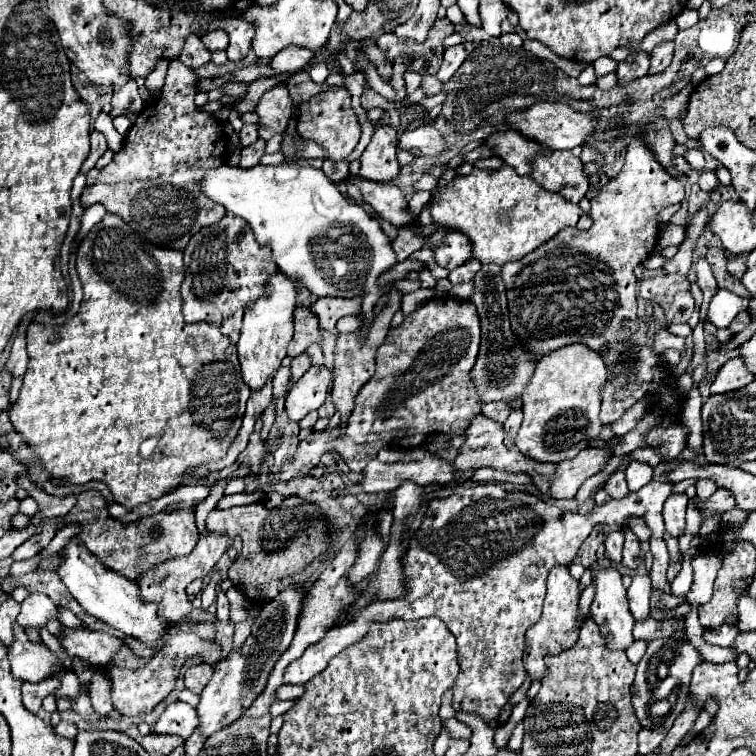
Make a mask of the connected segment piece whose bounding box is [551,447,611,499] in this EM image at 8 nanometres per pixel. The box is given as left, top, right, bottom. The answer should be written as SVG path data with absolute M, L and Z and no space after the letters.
M587 447L579 451L577 457L559 461L557 471L551 479L551 497L573 499L581 483L591 475L599 473L605 467L607 459L611 459L609 447L603 447L603 449Z

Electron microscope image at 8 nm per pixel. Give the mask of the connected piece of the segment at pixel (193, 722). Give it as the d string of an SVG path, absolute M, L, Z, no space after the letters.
M171 703L163 715L159 717L159 721L155 723L155 727L151 729L151 733L155 735L179 735L183 739L187 739L199 725L199 717L195 715L195 709L189 707L187 703Z

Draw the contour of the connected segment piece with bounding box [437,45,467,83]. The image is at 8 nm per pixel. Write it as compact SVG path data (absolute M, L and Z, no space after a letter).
M463 45L447 47L445 53L443 53L443 65L441 65L441 69L437 71L437 77L439 77L443 83L447 83L465 59L467 59L467 51L465 51Z

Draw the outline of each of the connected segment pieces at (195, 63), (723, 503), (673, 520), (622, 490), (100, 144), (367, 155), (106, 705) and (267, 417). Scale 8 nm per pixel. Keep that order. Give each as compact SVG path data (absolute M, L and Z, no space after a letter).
M187 37L187 43L179 55L179 59L187 65L187 67L201 67L201 65L207 65L211 61L211 51L207 51L207 47L201 43L199 37Z
M719 487L717 491L715 491L715 495L711 495L707 501L697 501L697 509L699 511L705 511L705 509L709 509L709 511L727 511L727 509L731 509L731 507L735 507L735 499L733 499L733 495L727 491L727 489L723 489L723 487Z
M673 493L665 501L663 517L665 517L665 529L673 535L679 537L683 525L685 525L685 509L687 509L687 495L685 493Z
M625 471L613 473L613 475L609 477L605 489L607 489L607 493L609 493L613 499L623 499L623 497L629 493L627 481L625 481Z
M93 131L91 133L91 153L89 153L89 159L83 163L83 167L81 167L81 173L87 173L87 171L91 171L95 165L97 165L97 161L103 157L103 153L107 151L107 141L105 141L105 135L103 133L97 133L97 131Z
M379 125L375 129L375 135L371 139L371 143L367 145L367 149L361 155L361 177L375 181L375 183L391 183L393 179L397 179L399 175L399 163L397 163L397 131L391 125Z
M99 671L91 685L89 685L89 697L91 697L91 703L93 703L93 709L107 717L111 711L113 711L113 701L111 701L111 677L103 671Z
M271 401L267 409L263 412L263 427L261 429L260 437L263 441L268 440L269 431L275 421L275 401Z

